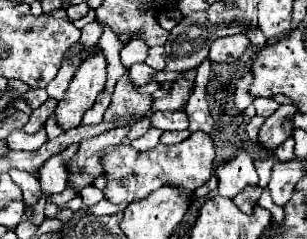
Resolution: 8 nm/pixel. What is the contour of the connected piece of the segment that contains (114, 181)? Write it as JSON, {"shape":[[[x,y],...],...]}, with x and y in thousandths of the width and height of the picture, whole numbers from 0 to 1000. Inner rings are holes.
{"shape":[[[632,548],[606,590],[573,607],[515,607],[489,632],[443,632],[423,607],[352,615],[339,649],[339,724],[352,741],[352,774],[339,816],[365,849],[430,849],[469,833],[489,799],[528,774],[593,782],[612,808],[632,808],[651,774],[664,774],[697,715],[697,598],[691,573],[664,548]]]}

